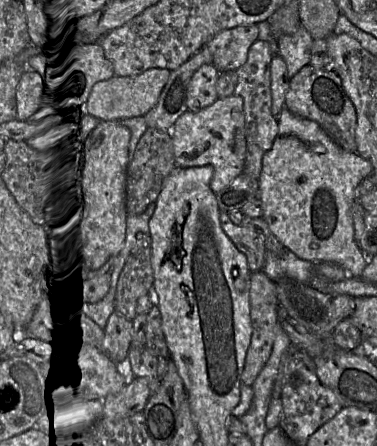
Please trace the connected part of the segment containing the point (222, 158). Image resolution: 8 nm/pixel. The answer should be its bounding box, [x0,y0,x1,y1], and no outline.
[169,96,247,194]

